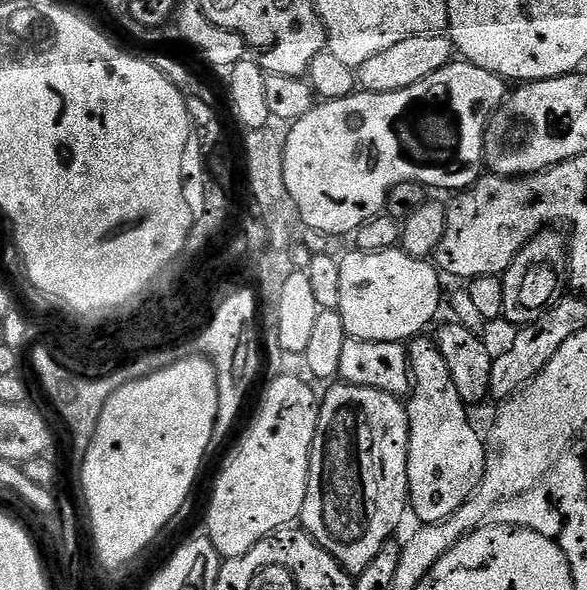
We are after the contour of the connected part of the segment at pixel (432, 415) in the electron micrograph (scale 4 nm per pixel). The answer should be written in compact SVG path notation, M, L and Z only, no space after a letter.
M427 338L410 340L413 386L405 403L409 417L407 498L410 514L415 514L423 525L453 517L453 513L469 501L483 480L489 458L478 429L467 420L468 404L461 401L461 393L457 393L457 385L453 385L453 377L449 377L445 357L441 357L436 340Z

